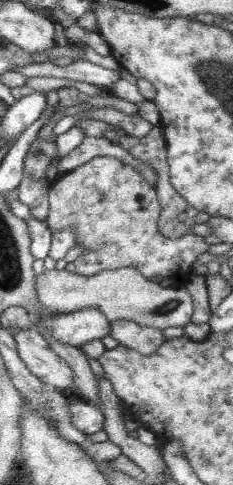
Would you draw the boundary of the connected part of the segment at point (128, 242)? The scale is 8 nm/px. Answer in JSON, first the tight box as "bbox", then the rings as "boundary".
{"bbox":[44,156,210,289],"boundary":[[[96,156],[87,164],[67,172],[50,185],[48,190],[48,216],[44,220],[51,232],[61,229],[73,229],[76,234],[76,245],[83,245],[84,252],[66,270],[82,276],[94,276],[102,271],[135,268],[150,282],[183,289],[188,284],[192,272],[192,264],[199,254],[208,251],[210,246],[202,236],[189,233],[178,238],[163,236],[158,228],[161,206],[156,196],[156,187],[145,182],[139,172],[123,164],[123,160],[110,156]]]}

